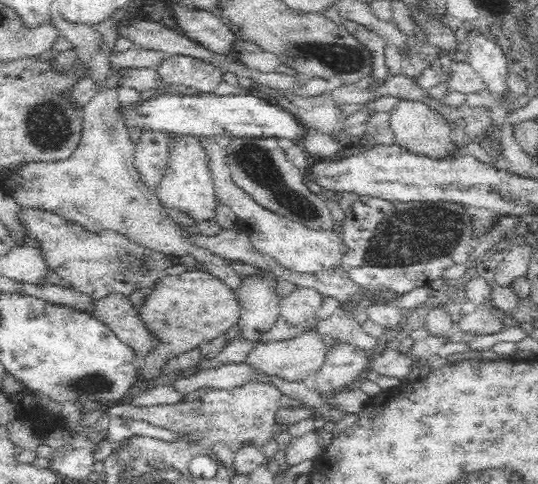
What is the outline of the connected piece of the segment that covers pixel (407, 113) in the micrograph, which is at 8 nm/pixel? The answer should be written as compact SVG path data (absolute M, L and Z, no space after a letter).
M401 98L388 114L395 143L408 149L411 154L437 160L447 159L458 154L459 147L451 141L451 127L449 127L448 119L427 104Z

